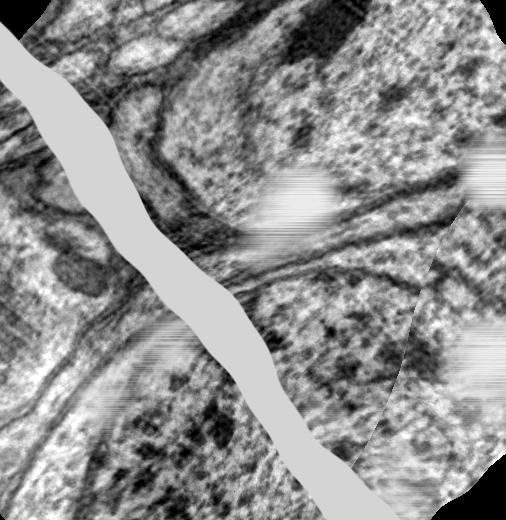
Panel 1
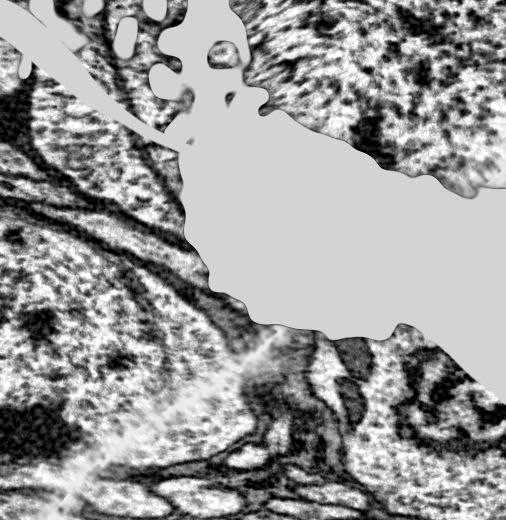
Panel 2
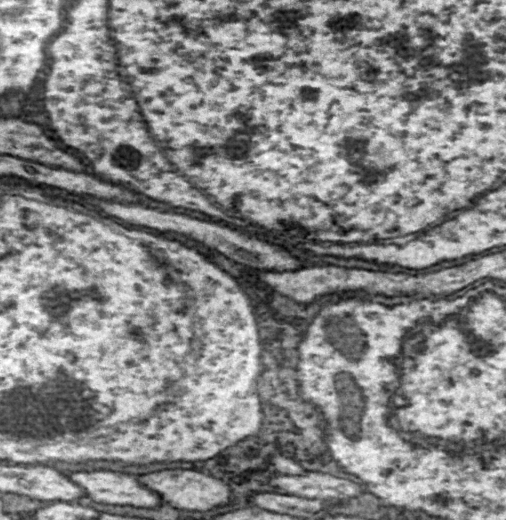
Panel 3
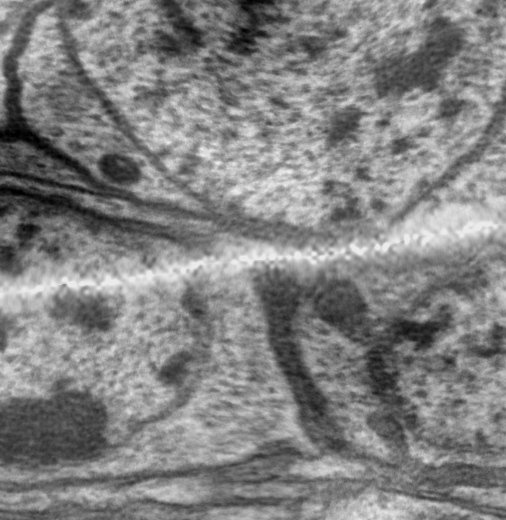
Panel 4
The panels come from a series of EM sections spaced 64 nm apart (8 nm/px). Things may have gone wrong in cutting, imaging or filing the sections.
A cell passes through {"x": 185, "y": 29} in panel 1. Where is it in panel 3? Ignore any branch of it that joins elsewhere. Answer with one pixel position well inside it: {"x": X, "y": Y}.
{"x": 109, "y": 488}

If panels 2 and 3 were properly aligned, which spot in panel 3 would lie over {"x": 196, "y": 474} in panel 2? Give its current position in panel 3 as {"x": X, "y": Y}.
{"x": 197, "y": 468}

